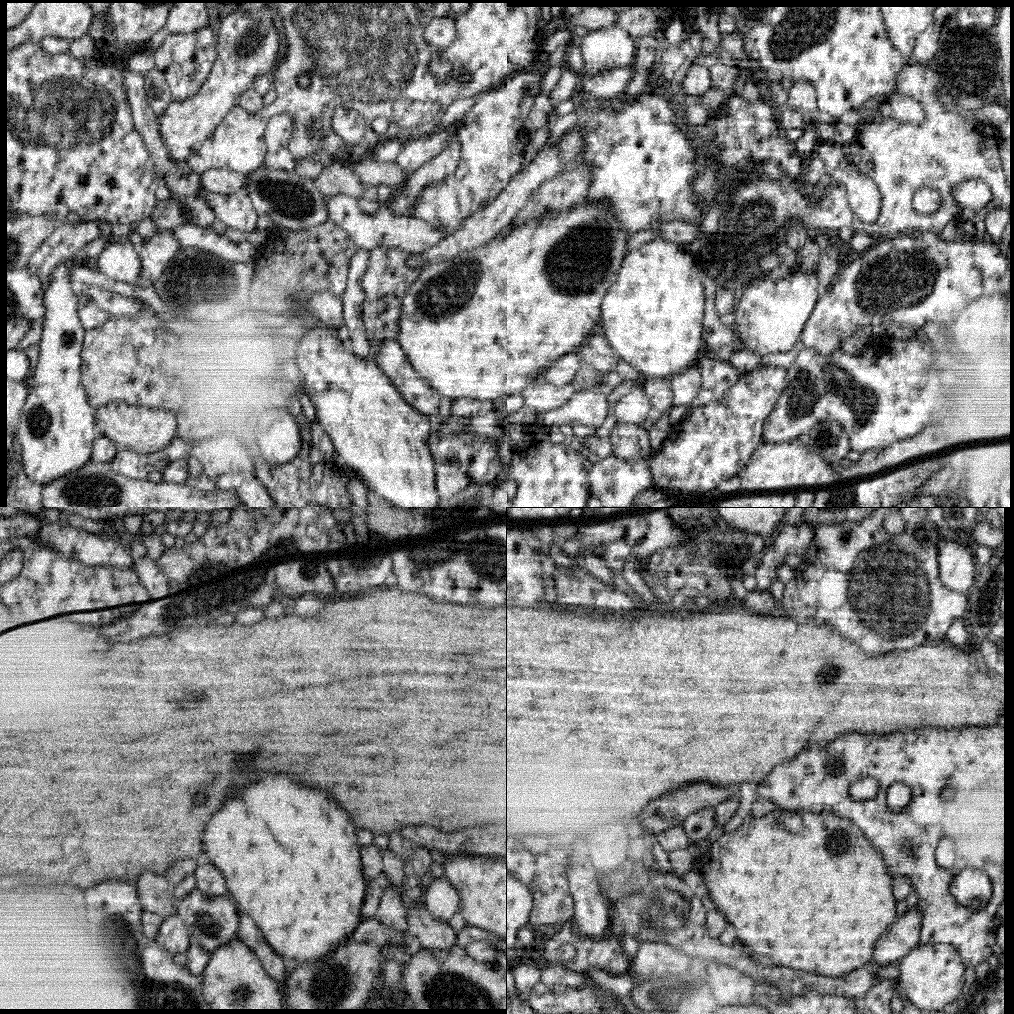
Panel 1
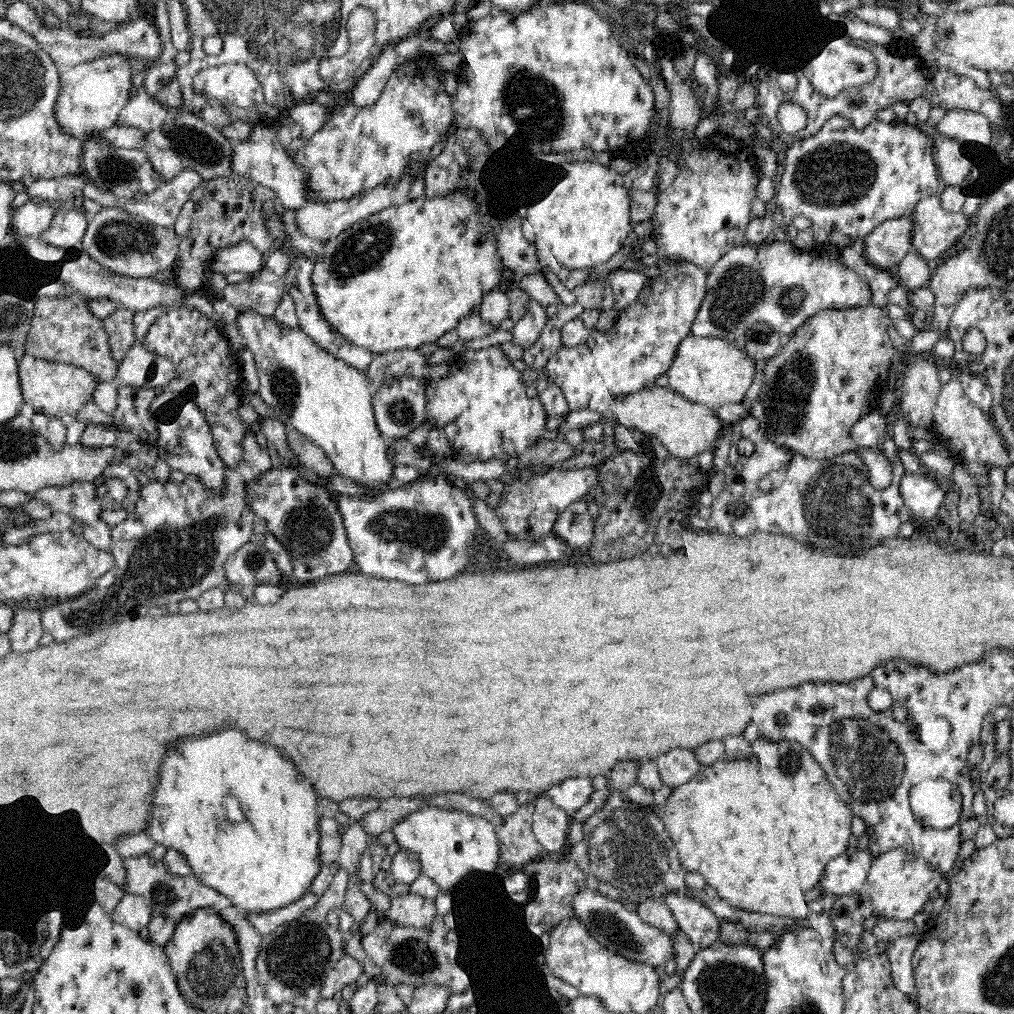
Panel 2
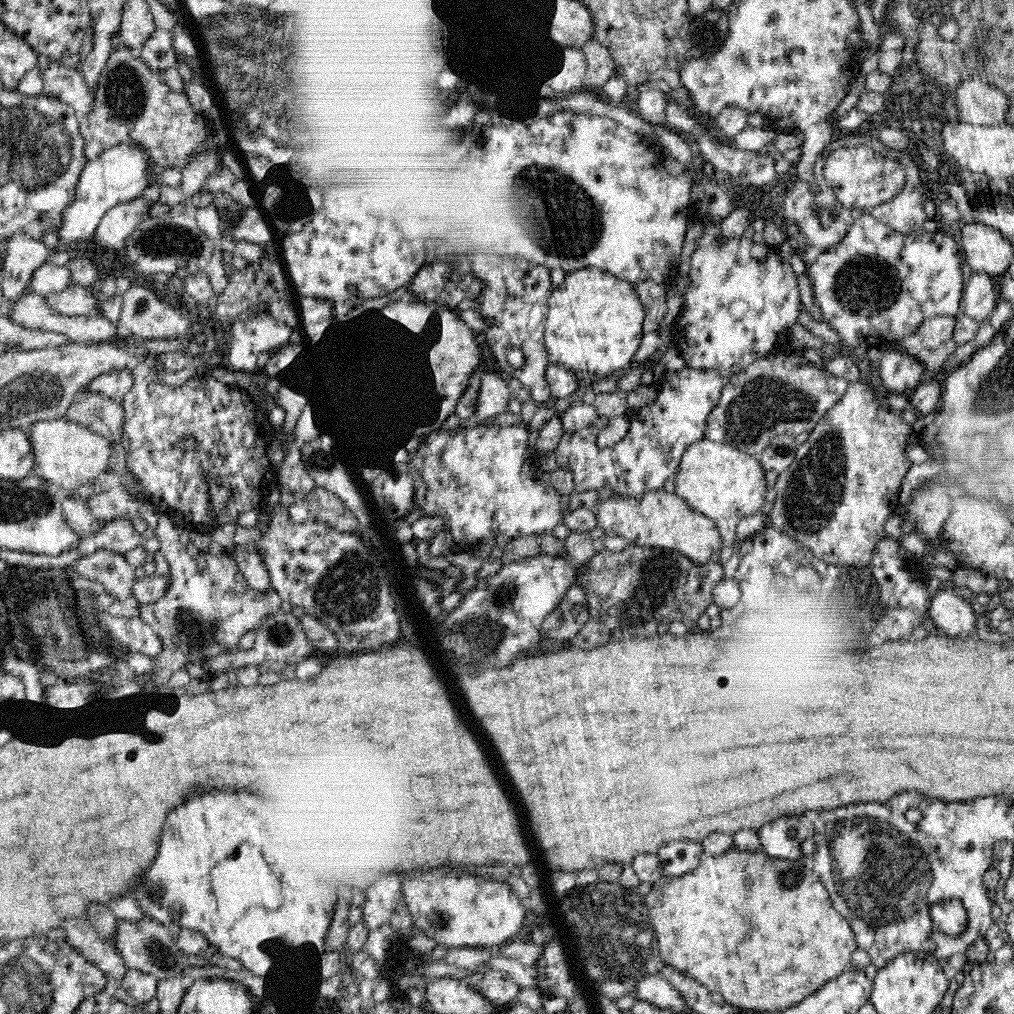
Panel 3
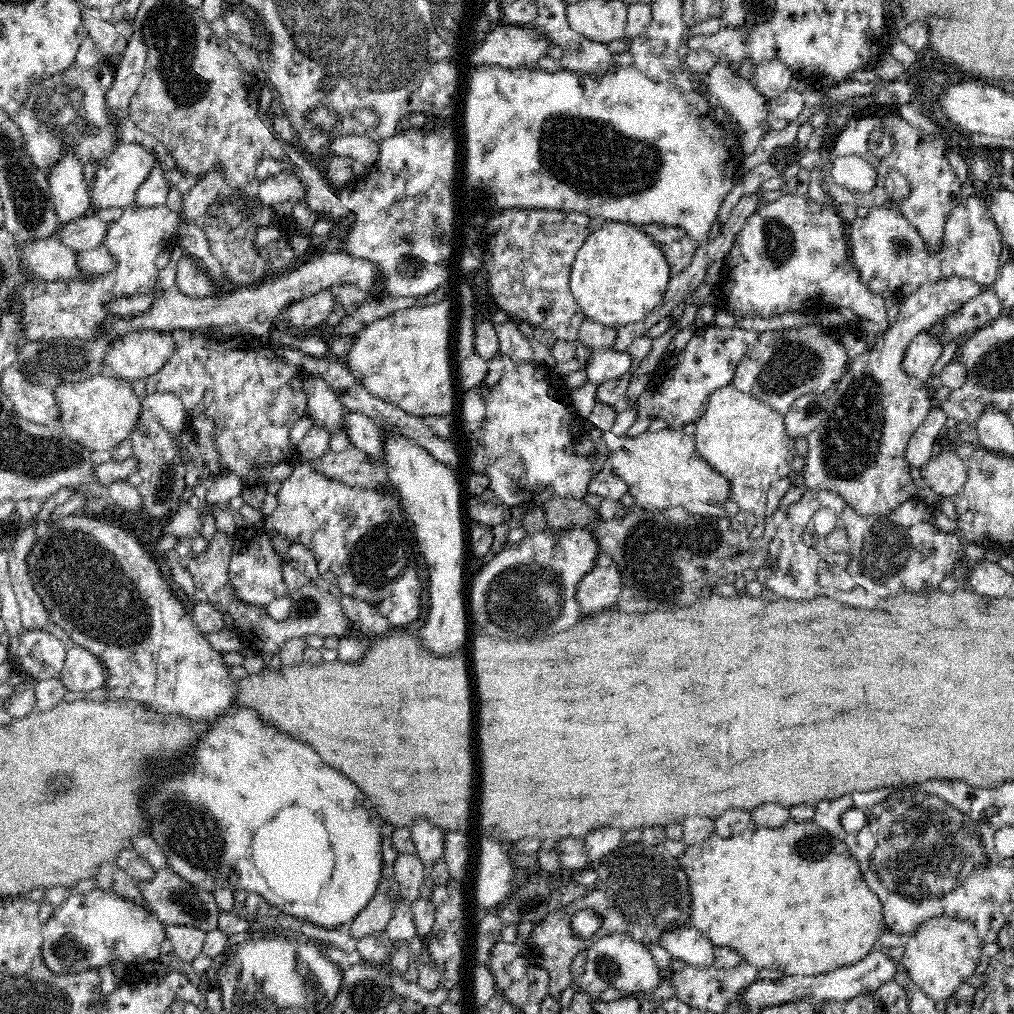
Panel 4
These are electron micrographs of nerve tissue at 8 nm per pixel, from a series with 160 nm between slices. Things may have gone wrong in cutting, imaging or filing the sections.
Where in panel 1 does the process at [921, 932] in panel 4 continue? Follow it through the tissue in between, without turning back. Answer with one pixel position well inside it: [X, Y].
[932, 975]

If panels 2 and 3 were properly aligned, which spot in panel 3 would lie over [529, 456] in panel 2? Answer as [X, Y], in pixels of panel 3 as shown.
[530, 547]

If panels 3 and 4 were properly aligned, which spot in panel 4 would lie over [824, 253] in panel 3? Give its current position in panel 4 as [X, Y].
[858, 216]

